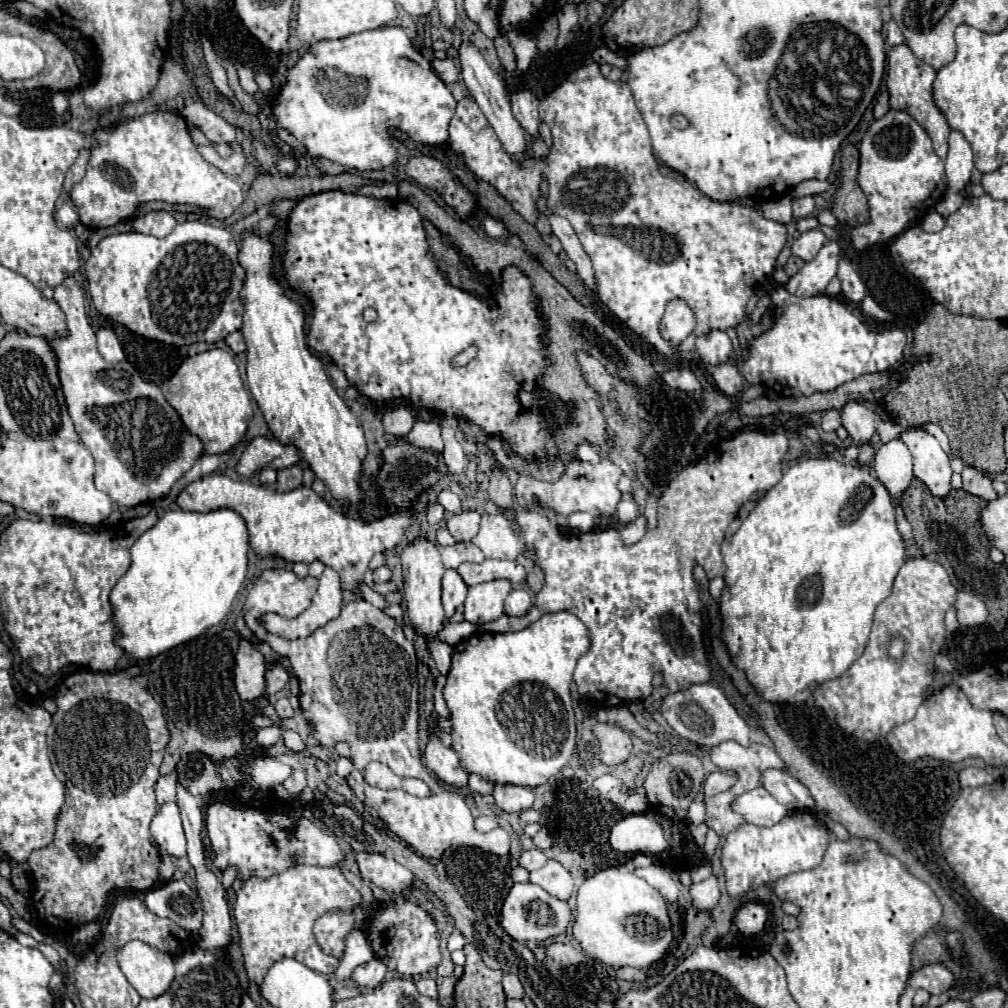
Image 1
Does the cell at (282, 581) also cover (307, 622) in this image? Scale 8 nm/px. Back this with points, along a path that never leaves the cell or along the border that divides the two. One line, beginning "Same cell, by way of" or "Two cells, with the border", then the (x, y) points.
Two cells, with the border (266, 634), (264, 626), (259, 622), (259, 618), (264, 613), (277, 613), (284, 617), (297, 617), (301, 615), (311, 605), (318, 588), (318, 579)

